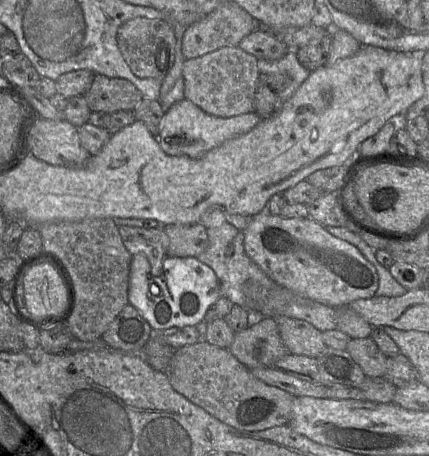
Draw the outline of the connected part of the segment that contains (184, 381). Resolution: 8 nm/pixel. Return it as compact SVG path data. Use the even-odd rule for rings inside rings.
M205 339L176 349L164 372L178 393L235 429L248 432L261 431L273 426L288 424L291 419L295 399L292 394L259 380L247 366L232 355L229 349L212 345Z

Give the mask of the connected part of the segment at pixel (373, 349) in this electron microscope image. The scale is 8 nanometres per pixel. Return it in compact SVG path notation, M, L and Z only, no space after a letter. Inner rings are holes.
M371 337L351 338L346 350L368 377L380 378L386 373L388 356Z

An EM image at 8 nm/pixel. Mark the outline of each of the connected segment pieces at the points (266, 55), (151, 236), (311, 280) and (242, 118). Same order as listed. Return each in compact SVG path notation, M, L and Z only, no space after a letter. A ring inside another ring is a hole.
M258 28L246 37L238 45L242 50L253 54L257 59L278 60L289 51L288 46L278 39L270 30Z
M122 225L118 227L118 231L129 253L144 254L151 265L152 275L162 275L163 259L170 242L163 226L144 228Z
M265 205L244 230L244 249L277 285L334 308L345 307L354 300L371 298L379 286L374 265L357 247L332 235L310 217L272 215Z
M184 98L165 112L161 119L160 132L157 138L162 150L168 155L186 155L191 158L198 158L225 141L249 132L261 120L262 117L256 112L232 117L209 115L191 100Z

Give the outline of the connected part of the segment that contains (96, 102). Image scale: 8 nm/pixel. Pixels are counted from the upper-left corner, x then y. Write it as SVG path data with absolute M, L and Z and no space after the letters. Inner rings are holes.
M95 74L84 97L91 111L111 114L120 110L134 110L144 96L127 79Z

